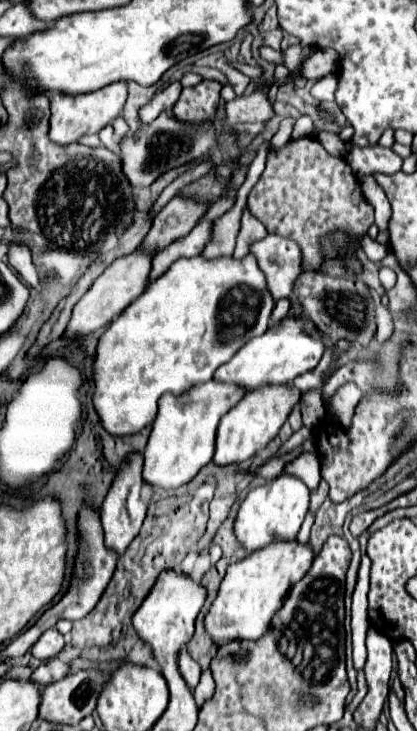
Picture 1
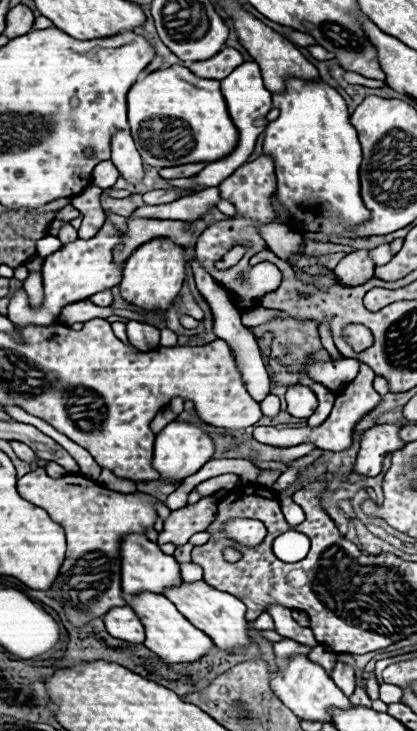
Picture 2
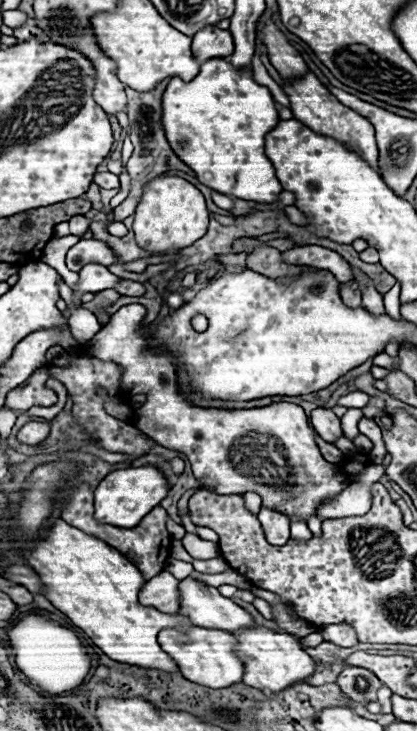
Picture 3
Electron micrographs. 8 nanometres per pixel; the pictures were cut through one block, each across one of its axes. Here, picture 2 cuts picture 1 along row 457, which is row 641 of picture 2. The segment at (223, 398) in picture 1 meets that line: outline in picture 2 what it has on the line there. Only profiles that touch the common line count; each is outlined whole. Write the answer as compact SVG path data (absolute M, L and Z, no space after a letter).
M142 592L136 594L128 600L128 604L136 610L138 618L142 620L144 628L146 628L146 648L150 648L154 654L158 654L162 660L170 662L170 664L180 664L180 662L196 662L198 658L206 656L214 642L196 626L192 626L178 610L172 602L168 602L168 598L160 596L160 594L150 594L150 592Z

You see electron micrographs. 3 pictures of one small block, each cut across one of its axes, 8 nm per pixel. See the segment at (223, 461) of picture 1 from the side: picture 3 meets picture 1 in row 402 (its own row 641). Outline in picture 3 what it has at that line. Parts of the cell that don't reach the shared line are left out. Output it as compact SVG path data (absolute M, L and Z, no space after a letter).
M246 628L236 630L234 634L238 644L234 646L236 654L244 660L244 678L242 682L262 692L280 692L294 682L304 682L314 672L314 660L302 650L300 642L290 634L280 634L268 628Z

